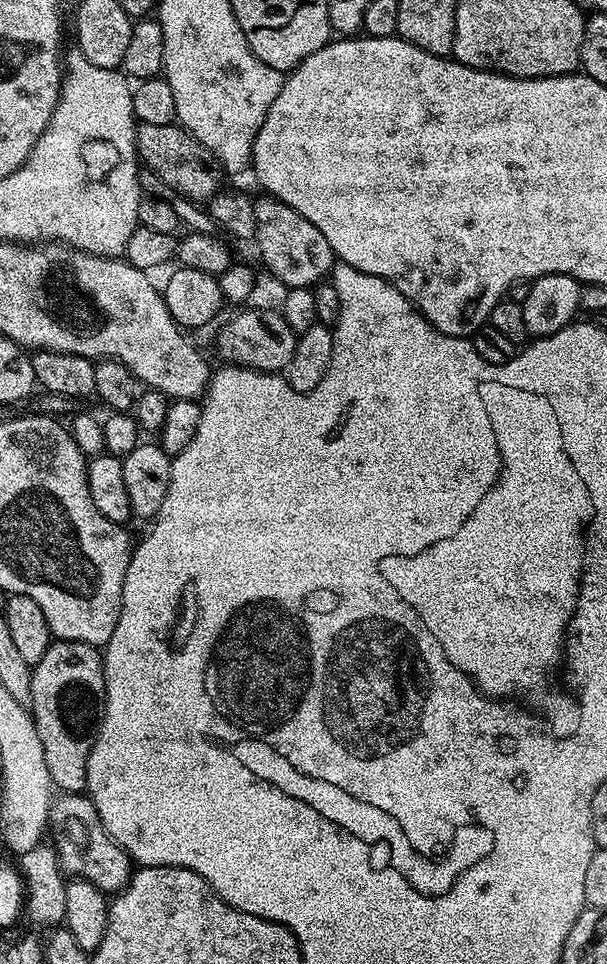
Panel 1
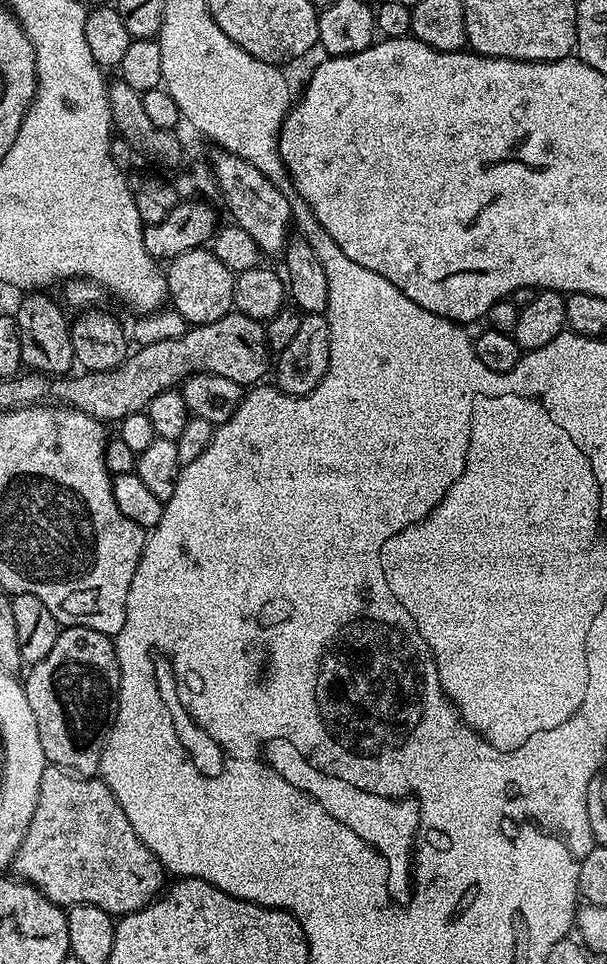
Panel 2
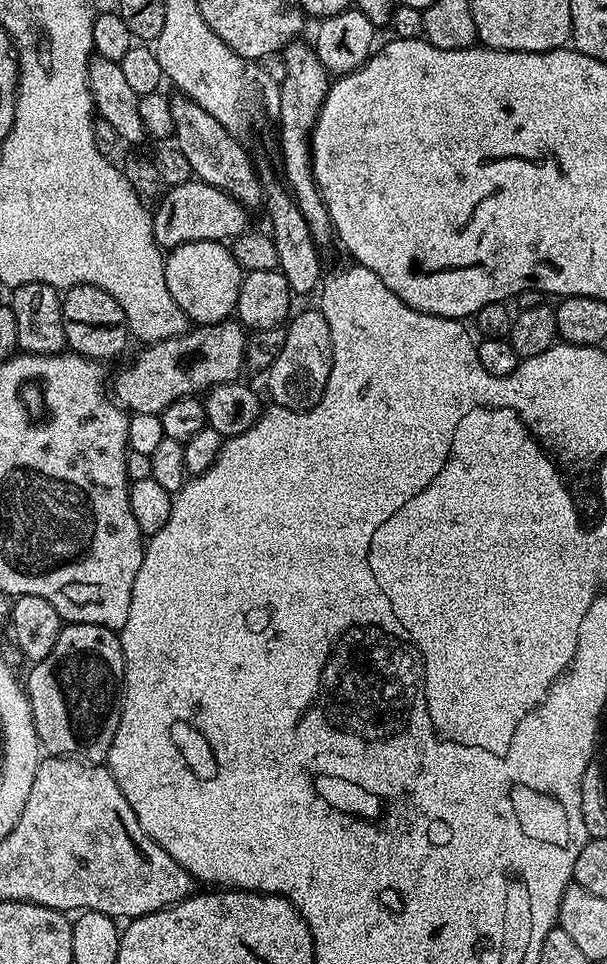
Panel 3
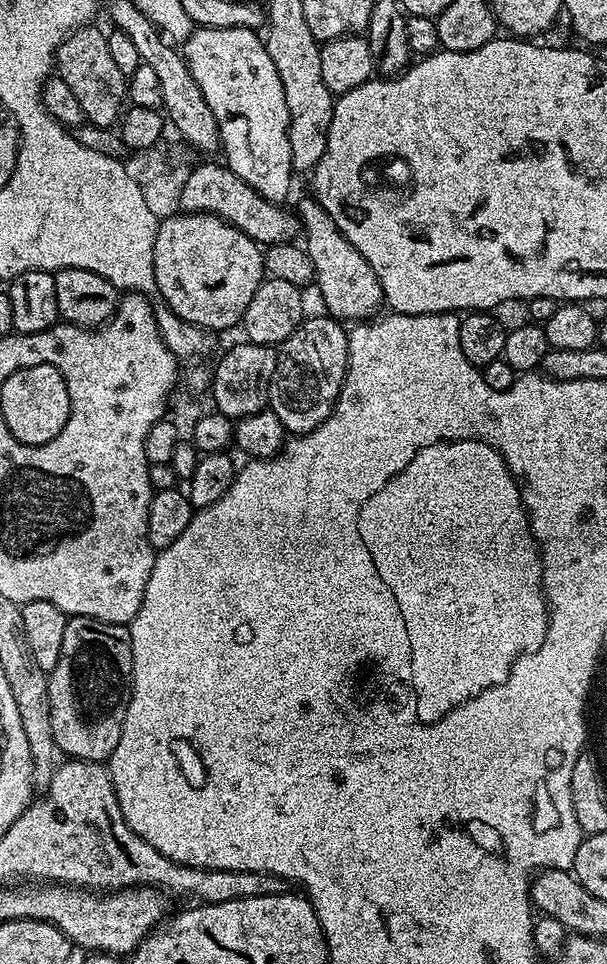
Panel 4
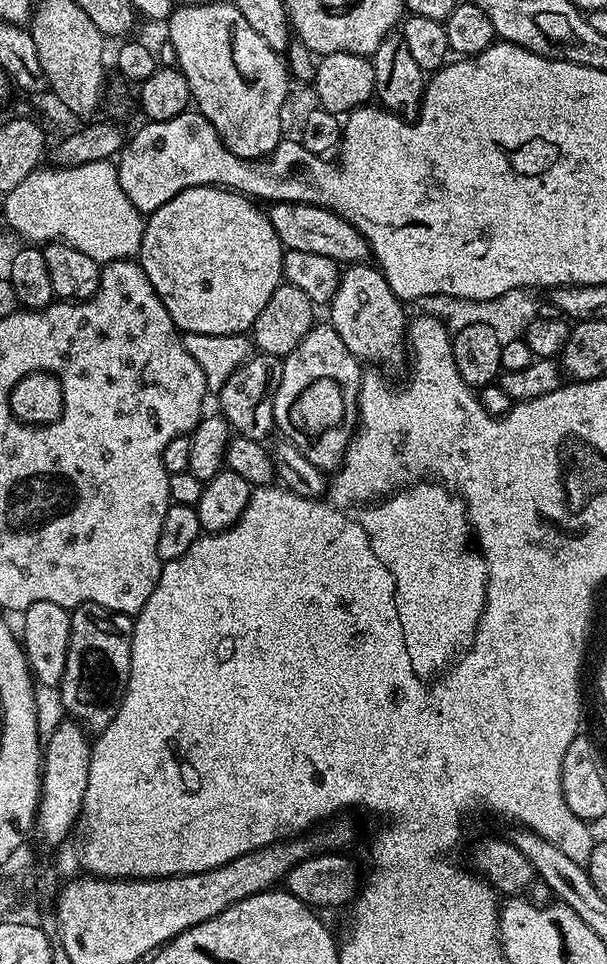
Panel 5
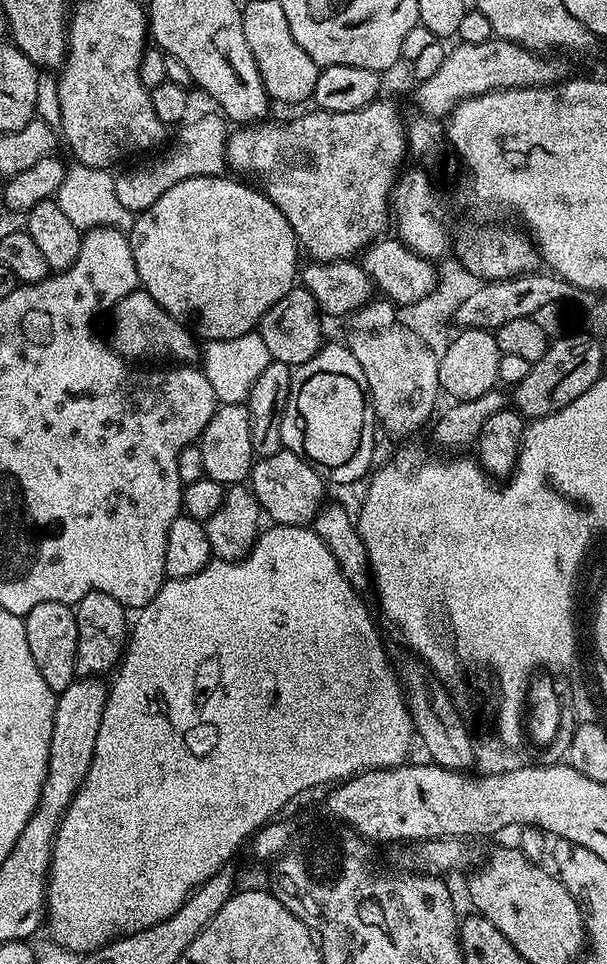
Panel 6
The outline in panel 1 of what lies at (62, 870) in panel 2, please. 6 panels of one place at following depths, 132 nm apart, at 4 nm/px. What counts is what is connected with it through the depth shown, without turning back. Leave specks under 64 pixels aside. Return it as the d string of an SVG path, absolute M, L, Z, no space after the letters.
M64 794L50 804L50 836L60 857L60 867L69 877L88 880L105 894L123 892L134 871L133 861L108 836L96 805L84 794Z

